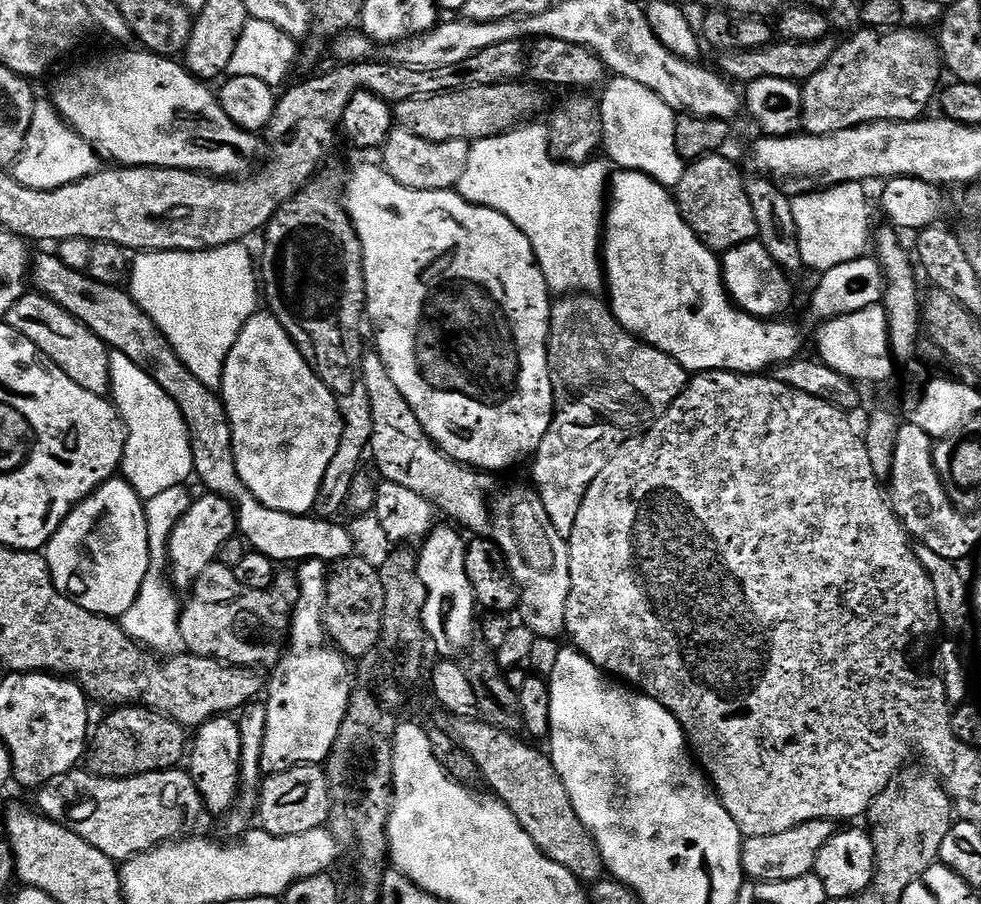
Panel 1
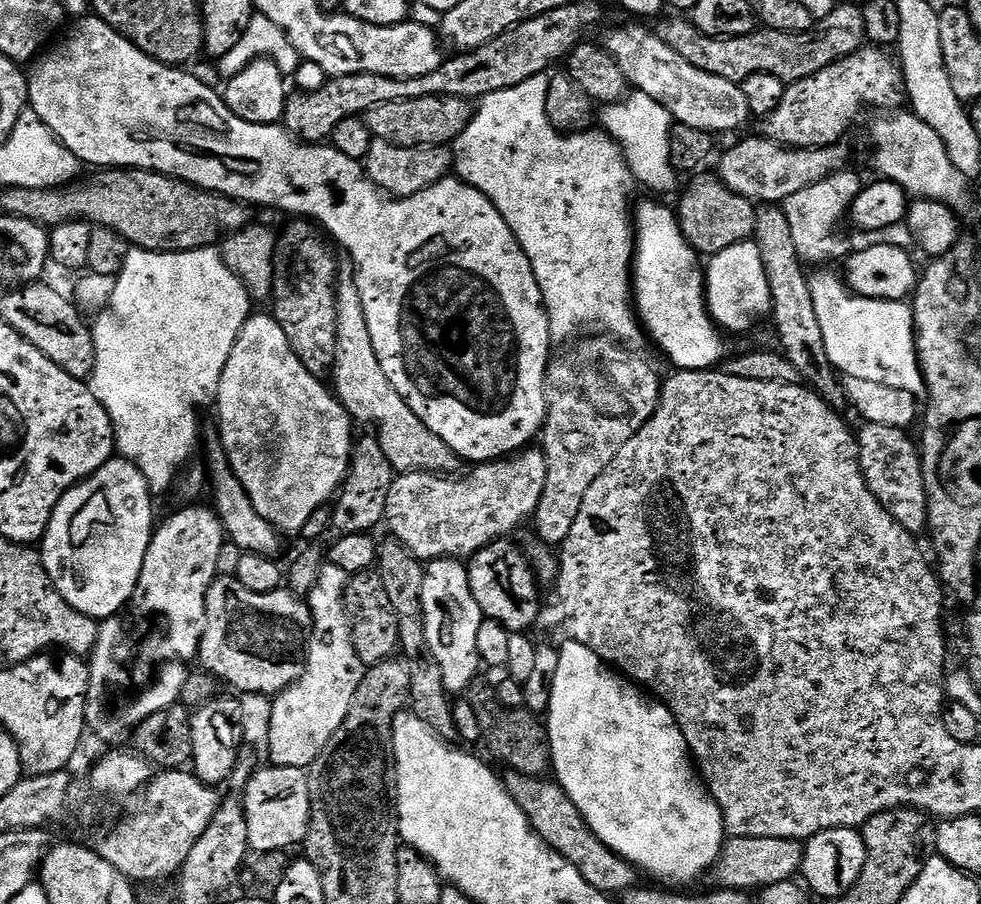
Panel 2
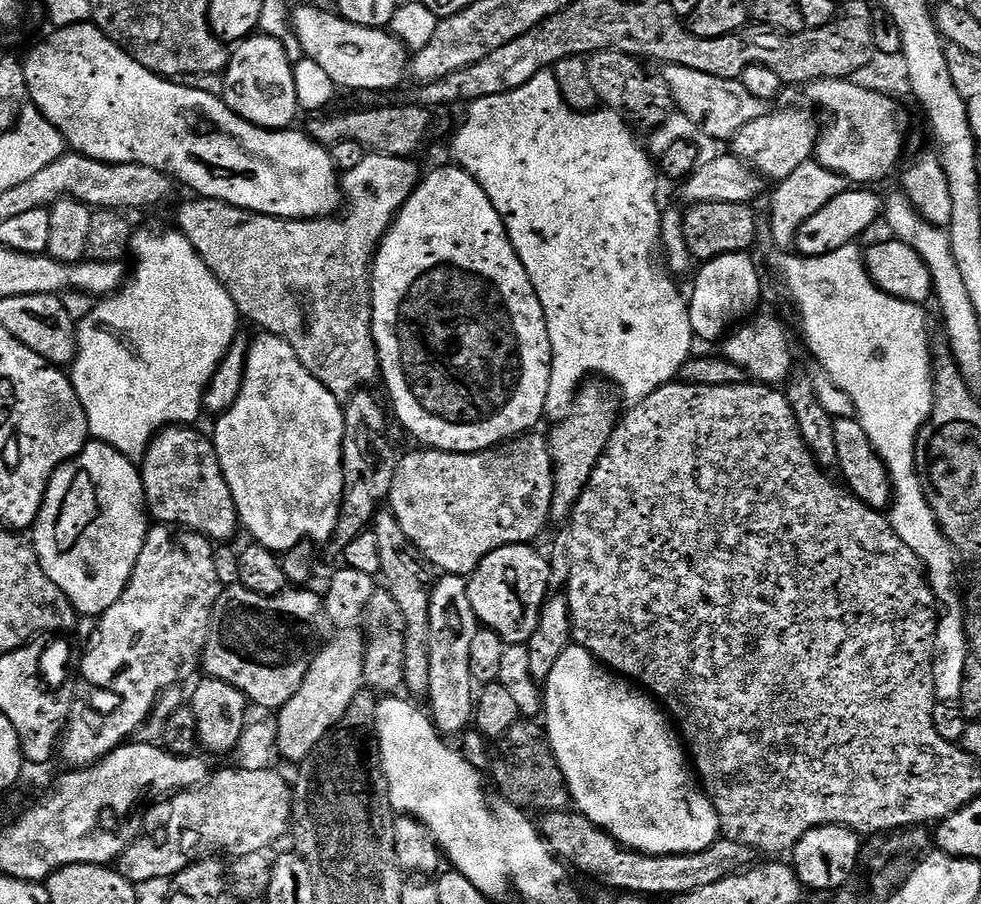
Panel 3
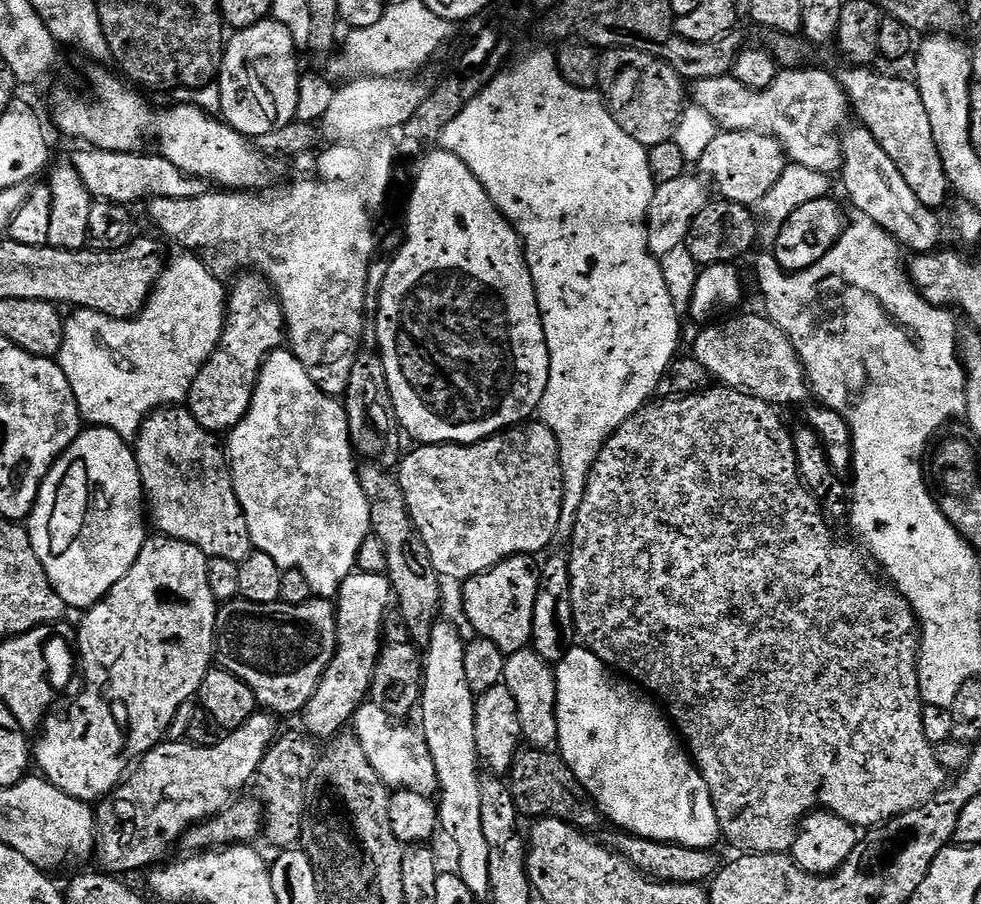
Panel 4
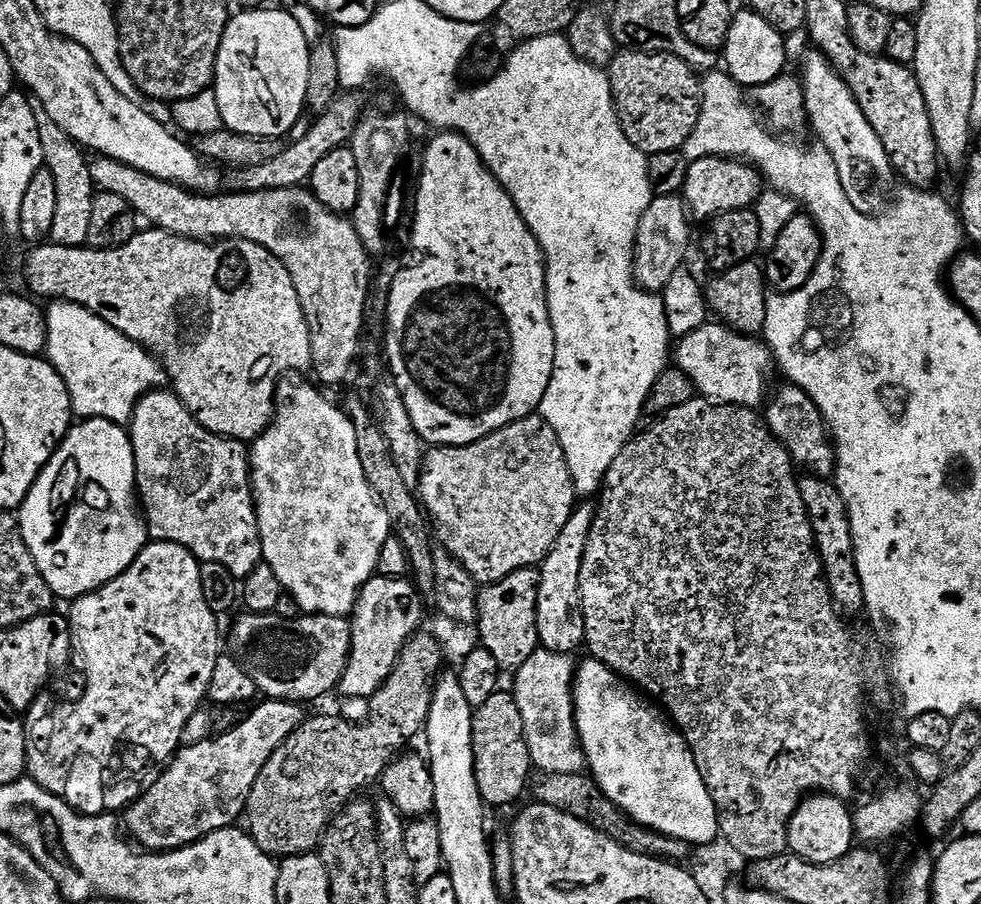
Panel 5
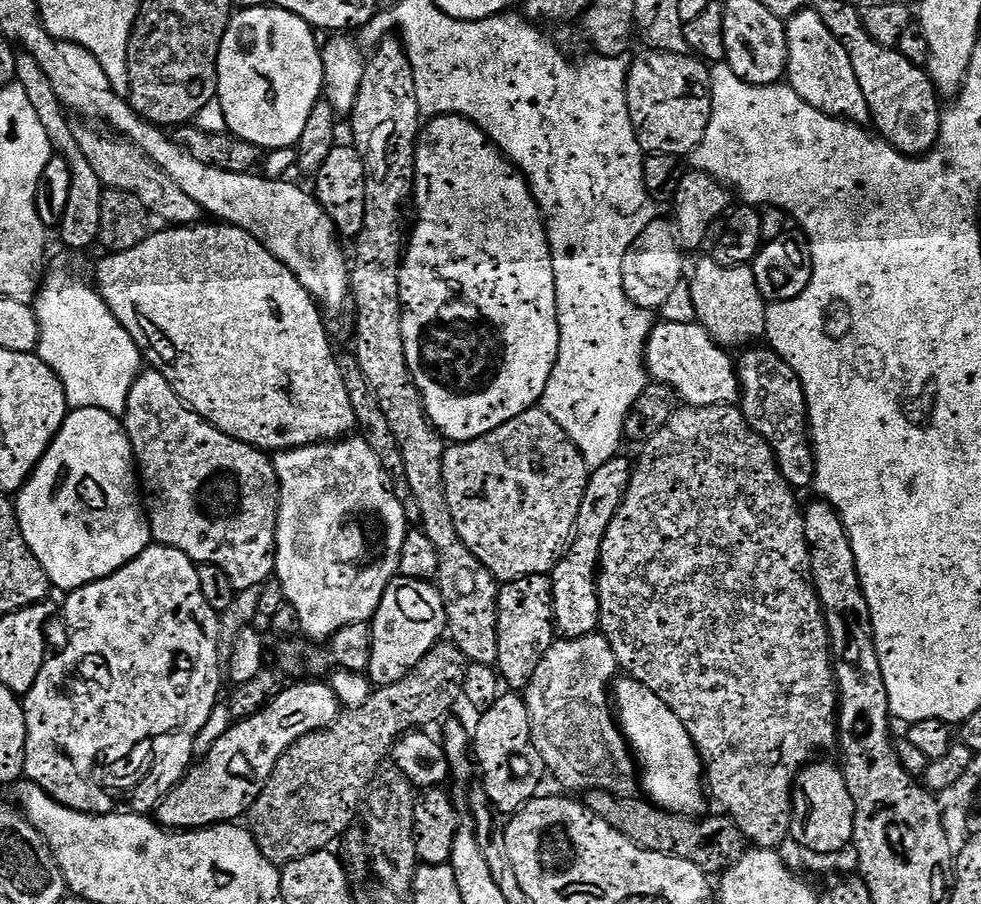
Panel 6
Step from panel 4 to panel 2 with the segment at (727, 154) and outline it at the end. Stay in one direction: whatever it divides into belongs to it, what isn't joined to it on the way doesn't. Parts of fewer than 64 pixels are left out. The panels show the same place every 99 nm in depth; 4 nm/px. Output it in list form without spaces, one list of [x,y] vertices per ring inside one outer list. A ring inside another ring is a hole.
[[[865,46],[859,48],[854,54],[850,54],[846,58],[842,58],[838,63],[826,66],[826,70],[818,70],[818,74],[814,74],[805,80],[796,80],[793,84],[787,85],[784,89],[784,97],[782,102],[778,102],[778,106],[769,116],[763,117],[759,121],[760,132],[759,135],[766,140],[772,140],[775,144],[782,144],[786,148],[830,148],[841,143],[840,139],[848,132],[848,127],[863,114],[867,108],[884,108],[880,110],[896,110],[905,103],[906,100],[906,87],[904,84],[903,71],[895,59],[892,60],[887,56],[889,54],[883,47]]]

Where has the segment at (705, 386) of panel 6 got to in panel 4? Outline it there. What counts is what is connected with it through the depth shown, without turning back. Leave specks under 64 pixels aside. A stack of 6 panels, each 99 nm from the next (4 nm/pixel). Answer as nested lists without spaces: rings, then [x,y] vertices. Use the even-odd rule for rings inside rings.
[[[744,314],[725,325],[715,324],[700,330],[692,355],[717,383],[749,392],[775,408],[811,399],[811,387],[793,343],[767,315]]]

